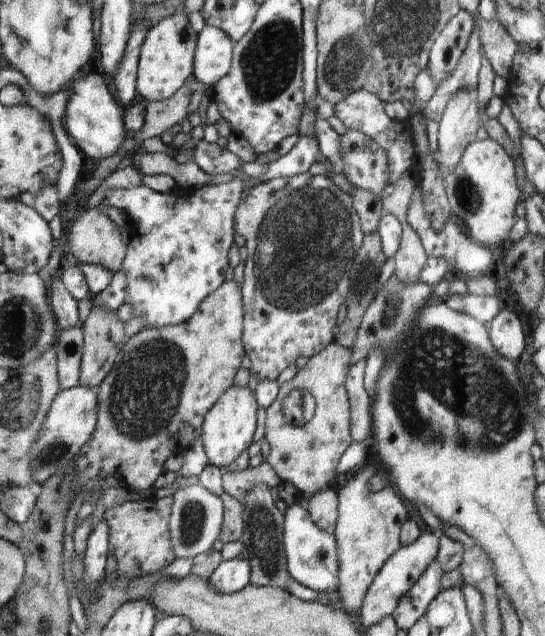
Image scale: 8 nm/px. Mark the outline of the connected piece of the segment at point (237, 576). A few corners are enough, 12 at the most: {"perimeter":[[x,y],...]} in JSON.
{"perimeter":[[245,554],[222,561],[209,577],[219,593],[236,593],[251,582]]}

